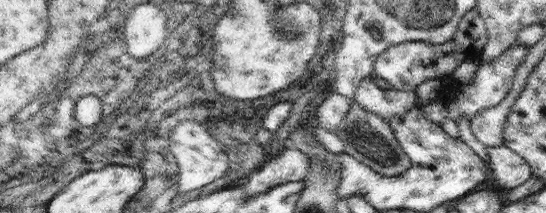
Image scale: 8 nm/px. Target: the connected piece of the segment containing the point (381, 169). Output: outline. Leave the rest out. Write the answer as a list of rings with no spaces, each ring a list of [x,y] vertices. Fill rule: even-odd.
[[[354,100],[346,117],[339,123],[334,133],[343,141],[345,153],[354,156],[359,162],[371,167],[383,176],[397,176],[410,167],[410,158],[397,142],[390,122],[376,112],[364,109]]]

